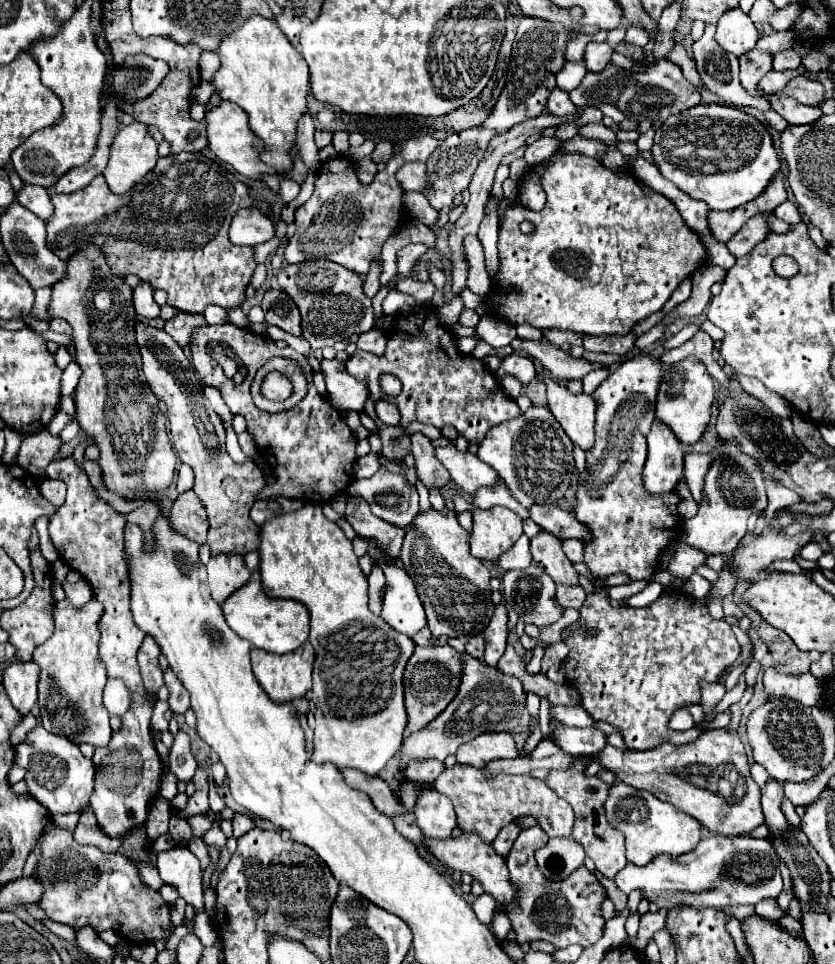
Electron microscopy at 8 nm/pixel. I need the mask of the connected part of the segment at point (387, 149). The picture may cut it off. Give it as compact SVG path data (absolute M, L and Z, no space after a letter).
M381 141L375 145L375 151L371 153L371 159L375 163L381 163L381 161L389 161L393 155L393 145L389 141Z

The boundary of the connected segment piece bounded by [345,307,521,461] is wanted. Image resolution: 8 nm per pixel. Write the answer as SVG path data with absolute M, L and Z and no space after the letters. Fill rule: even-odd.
M429 307L417 309L413 313L403 313L395 319L393 331L389 333L387 339L387 351L383 357L375 357L365 351L355 351L355 355L345 363L345 367L353 377L365 381L371 391L371 399L367 401L365 413L373 417L375 423L379 425L379 435L385 443L383 455L389 461L403 459L403 455L411 451L409 437L403 435L403 427L411 421L435 425L439 429L443 425L453 425L459 431L459 435L463 435L467 441L481 443L483 435L493 425L499 425L503 421L521 415L517 403L501 391L495 375L491 375L491 371L481 361L471 359L471 355L463 355L457 349L453 331L443 327L435 311ZM381 373L393 373L403 383L403 391L397 397L391 397L381 391L379 387ZM377 401L391 401L397 405L401 413L401 423L397 425L401 427L399 429L401 431L399 435L403 435L401 439L395 437L395 427L389 427L377 419L375 413Z

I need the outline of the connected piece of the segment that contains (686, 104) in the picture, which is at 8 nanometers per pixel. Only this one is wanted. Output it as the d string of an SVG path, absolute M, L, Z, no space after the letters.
M667 59L655 61L655 65L647 67L641 73L635 73L631 69L621 69L621 67L615 67L613 63L607 63L607 67L603 71L587 73L583 77L581 85L569 93L569 97L577 109L597 107L603 111L603 115L611 117L617 125L623 119L631 119L631 121L639 123L647 117L665 121L669 115L681 113L681 111L701 103L701 95L683 77L681 67Z

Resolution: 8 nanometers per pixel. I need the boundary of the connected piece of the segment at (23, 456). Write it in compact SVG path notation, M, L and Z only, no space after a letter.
M45 429L25 435L19 455L15 457L15 463L21 467L35 465L39 469L45 469L55 459L55 453L59 451L59 447L61 447L61 439L51 435Z

